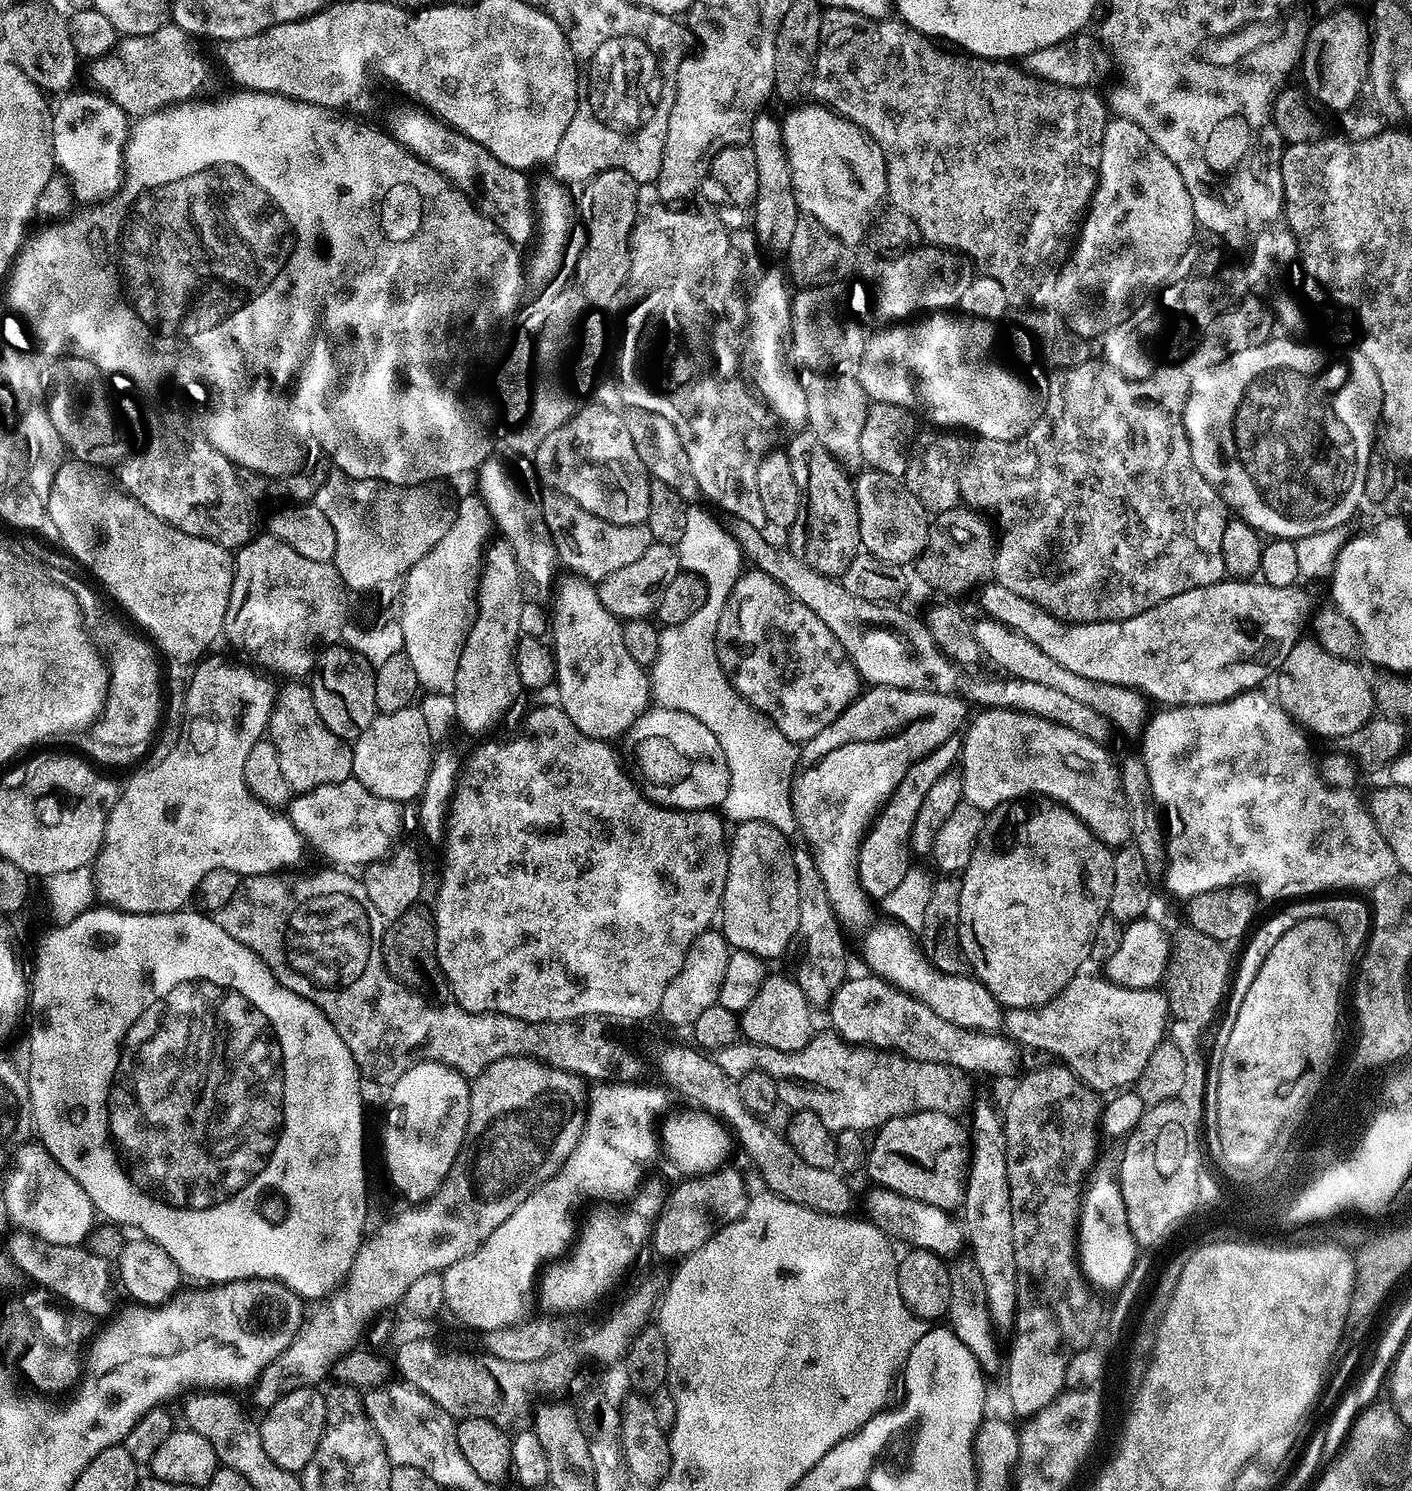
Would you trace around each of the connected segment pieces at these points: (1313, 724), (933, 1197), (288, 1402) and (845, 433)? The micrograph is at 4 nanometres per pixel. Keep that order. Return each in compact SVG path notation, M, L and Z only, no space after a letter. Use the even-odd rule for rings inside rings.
M1298 639L1290 654L1286 654L1279 661L1278 671L1275 673L1275 699L1288 711L1288 715L1313 737L1343 738L1354 734L1358 726L1373 719L1373 683L1368 682L1367 674L1355 664L1355 659L1335 656L1315 641L1305 640Z
M915 1112L890 1118L875 1129L876 1141L866 1153L868 1176L889 1192L945 1210L961 1207L966 1179L966 1138L960 1124L946 1112Z
M315 1387L299 1388L280 1400L266 1413L266 1420L259 1423L258 1429L271 1461L284 1470L300 1474L316 1458L320 1444L324 1441L324 1431L328 1426L328 1407L324 1401L324 1392Z
M801 371L799 373L799 378L801 382L801 386L806 392L806 399L807 399L807 413L808 413L808 423L807 427L815 434L820 442L832 454L834 454L837 458L845 458L844 456L853 456L853 458L859 457L860 451L862 450L862 428L866 426L866 414L868 413L868 406L869 406L869 398L866 394L866 390L862 390L862 386L856 381L855 375L848 374L848 376L834 376L838 374L829 374L827 371L825 372L811 372L811 371Z

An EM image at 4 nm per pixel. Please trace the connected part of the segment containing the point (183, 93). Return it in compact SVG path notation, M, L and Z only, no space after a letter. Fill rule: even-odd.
M165 22L154 34L138 34L117 39L115 48L105 56L91 61L92 80L97 89L109 97L129 118L150 116L155 112L163 112L173 105L182 105L191 101L192 96L208 80L208 64L198 49L192 48L193 37L176 24Z

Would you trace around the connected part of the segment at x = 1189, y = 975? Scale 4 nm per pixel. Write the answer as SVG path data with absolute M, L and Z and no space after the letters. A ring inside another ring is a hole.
M1181 926L1175 933L1170 936L1170 951L1168 953L1168 965L1164 971L1164 979L1162 981L1162 991L1168 997L1169 1009L1180 1020L1189 1020L1192 1024L1204 1024L1213 1019L1219 1013L1226 995L1226 989L1230 984L1230 960L1228 964L1228 952L1221 941L1214 938L1206 938L1204 934L1198 934L1193 928ZM1188 968L1192 968L1192 972L1185 972Z

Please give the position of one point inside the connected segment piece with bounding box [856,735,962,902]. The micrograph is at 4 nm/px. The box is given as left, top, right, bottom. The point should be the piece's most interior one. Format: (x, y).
(882, 862)

